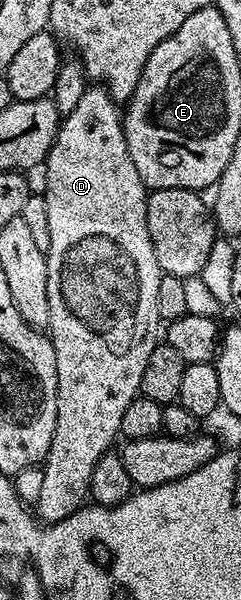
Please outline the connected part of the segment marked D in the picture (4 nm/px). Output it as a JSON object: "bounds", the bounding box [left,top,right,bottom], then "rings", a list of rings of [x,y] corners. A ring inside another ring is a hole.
{"bounds":[36,87,163,525],"rings":[[[88,87],[81,97],[80,103],[72,112],[61,118],[58,134],[54,146],[44,162],[46,169],[46,189],[44,196],[48,203],[48,239],[50,246],[46,252],[48,263],[48,315],[50,323],[48,336],[56,351],[56,375],[58,376],[58,390],[56,391],[56,431],[52,435],[52,447],[48,451],[44,464],[44,484],[40,486],[40,495],[36,502],[39,522],[54,525],[58,521],[68,519],[77,509],[87,504],[92,483],[92,471],[96,471],[96,463],[104,454],[111,452],[114,436],[121,434],[120,419],[124,419],[124,411],[132,399],[139,396],[144,367],[148,367],[148,355],[152,355],[155,345],[160,341],[160,318],[156,311],[156,294],[160,292],[160,279],[163,271],[156,263],[156,251],[152,247],[152,239],[148,235],[146,222],[146,199],[148,190],[142,184],[140,175],[136,171],[136,163],[128,155],[126,140],[122,134],[122,118],[119,106],[110,98],[110,93],[104,87]]]}

